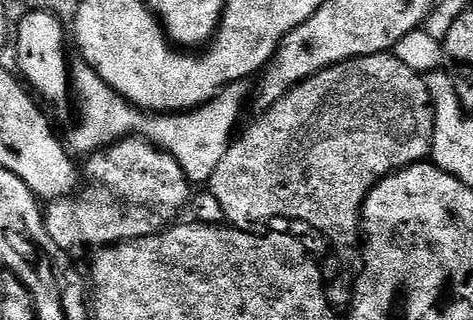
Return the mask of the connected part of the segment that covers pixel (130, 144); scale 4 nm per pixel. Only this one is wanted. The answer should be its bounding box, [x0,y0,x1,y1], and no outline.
[44,137,192,253]

